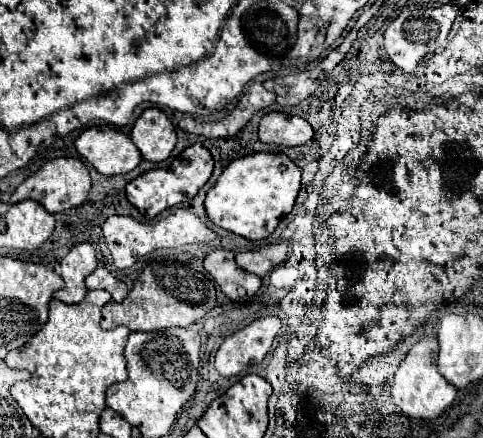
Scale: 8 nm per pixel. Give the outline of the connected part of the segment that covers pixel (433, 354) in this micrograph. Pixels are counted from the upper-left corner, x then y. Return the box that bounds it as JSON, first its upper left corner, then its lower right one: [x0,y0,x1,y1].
[391,336,457,420]

